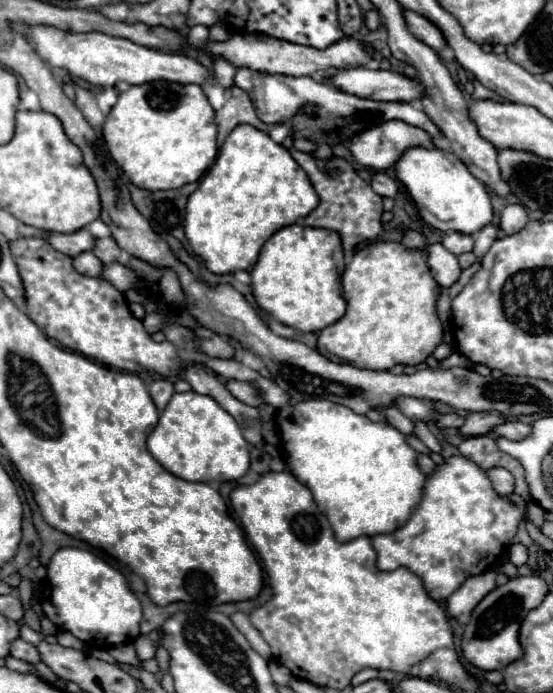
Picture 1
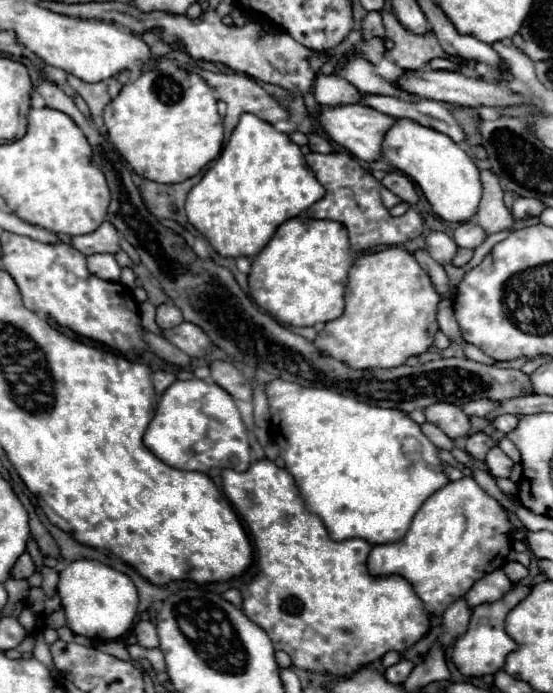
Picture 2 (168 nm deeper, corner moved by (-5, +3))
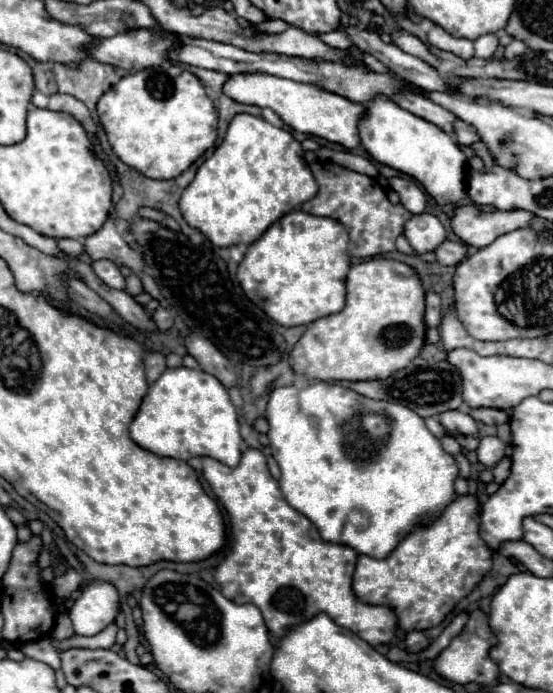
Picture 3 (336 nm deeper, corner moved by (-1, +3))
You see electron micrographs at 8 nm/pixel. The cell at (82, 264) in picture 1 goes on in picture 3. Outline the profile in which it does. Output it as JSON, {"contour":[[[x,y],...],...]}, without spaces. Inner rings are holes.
{"contour":[[[97,260],[91,264],[91,268],[107,286],[113,286],[117,290],[125,290],[125,278],[111,260]]]}

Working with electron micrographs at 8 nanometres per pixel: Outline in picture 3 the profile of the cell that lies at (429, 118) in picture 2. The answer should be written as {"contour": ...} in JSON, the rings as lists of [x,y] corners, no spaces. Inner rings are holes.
{"contour":[[[457,120],[455,128],[457,128],[457,142],[459,142],[459,144],[471,146],[471,144],[475,144],[475,142],[481,140],[481,138],[477,136],[477,130],[475,130],[471,124],[465,124],[463,120]]]}

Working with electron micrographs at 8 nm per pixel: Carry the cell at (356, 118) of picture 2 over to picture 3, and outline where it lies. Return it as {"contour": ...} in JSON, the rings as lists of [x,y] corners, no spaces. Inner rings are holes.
{"contour":[[[237,72],[229,74],[229,78],[223,84],[223,92],[225,96],[231,96],[235,102],[271,108],[287,126],[293,126],[293,130],[297,132],[319,136],[345,148],[355,148],[359,144],[357,120],[365,114],[365,106],[345,100],[343,96],[337,96],[317,84],[277,78],[265,72]]]}

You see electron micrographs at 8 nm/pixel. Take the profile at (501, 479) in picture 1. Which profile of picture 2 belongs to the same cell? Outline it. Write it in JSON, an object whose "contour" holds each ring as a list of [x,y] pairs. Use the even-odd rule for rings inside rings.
{"contour":[[[499,446],[491,448],[491,452],[487,454],[487,460],[485,460],[487,468],[489,468],[489,474],[493,478],[509,478],[511,476],[511,470],[513,470],[513,462],[507,454],[501,452]]]}

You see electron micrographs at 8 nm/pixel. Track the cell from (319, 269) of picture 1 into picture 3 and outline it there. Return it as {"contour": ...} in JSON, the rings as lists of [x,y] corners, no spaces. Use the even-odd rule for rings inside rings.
{"contour":[[[293,210],[273,222],[261,238],[249,244],[247,254],[239,262],[237,280],[245,296],[257,304],[271,320],[281,326],[301,326],[311,324],[323,316],[337,314],[345,306],[345,276],[349,272],[351,260],[347,254],[347,230],[341,222],[327,216],[313,216],[303,210]]]}

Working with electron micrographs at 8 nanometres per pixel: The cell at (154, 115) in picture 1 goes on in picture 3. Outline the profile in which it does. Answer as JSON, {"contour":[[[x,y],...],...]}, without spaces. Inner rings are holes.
{"contour":[[[171,62],[123,76],[101,96],[97,112],[113,152],[157,180],[177,178],[217,140],[217,112],[203,84]]]}

